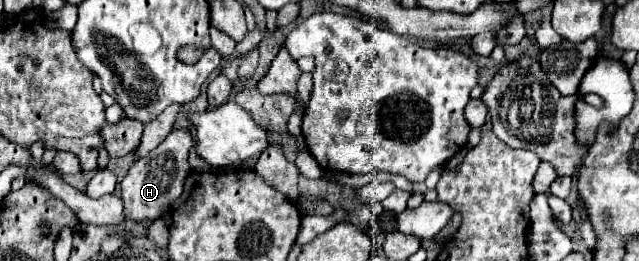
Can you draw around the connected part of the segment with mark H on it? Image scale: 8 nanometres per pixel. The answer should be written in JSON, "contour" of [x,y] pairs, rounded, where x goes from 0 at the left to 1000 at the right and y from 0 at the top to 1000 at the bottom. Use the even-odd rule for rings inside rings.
{"contour":[[[272,498],[232,598],[210,621],[210,636],[200,651],[200,667],[188,697],[191,766],[197,782],[197,820],[203,843],[213,843],[213,851],[244,843],[269,797],[272,766],[288,728],[291,674],[297,667],[294,582],[297,582],[297,506],[294,498]]]}

